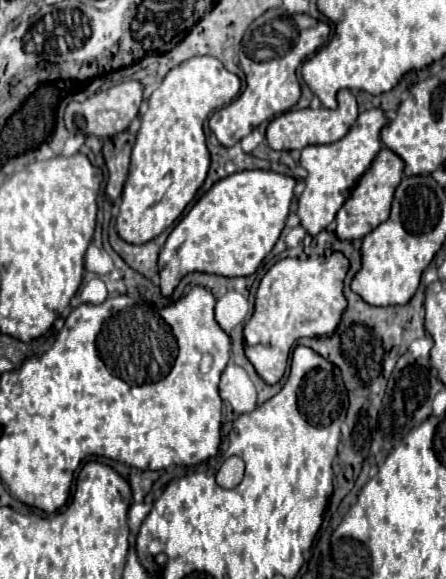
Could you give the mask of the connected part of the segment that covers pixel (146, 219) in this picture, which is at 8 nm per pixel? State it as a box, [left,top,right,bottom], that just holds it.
[116,55,240,243]

